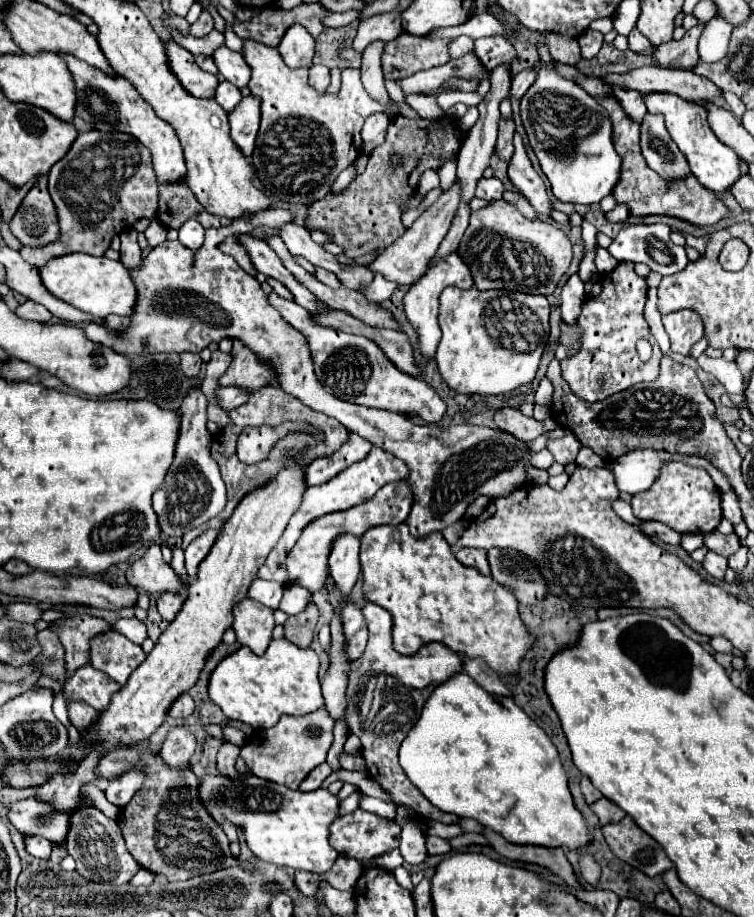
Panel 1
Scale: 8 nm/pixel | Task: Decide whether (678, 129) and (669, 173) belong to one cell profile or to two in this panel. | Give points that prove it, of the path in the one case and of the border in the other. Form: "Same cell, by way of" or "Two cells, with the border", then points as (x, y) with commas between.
Two cells, with the border (648, 112), (661, 114), (664, 117), (664, 122), (671, 139), (673, 139), (681, 153), (686, 157), (690, 174)

